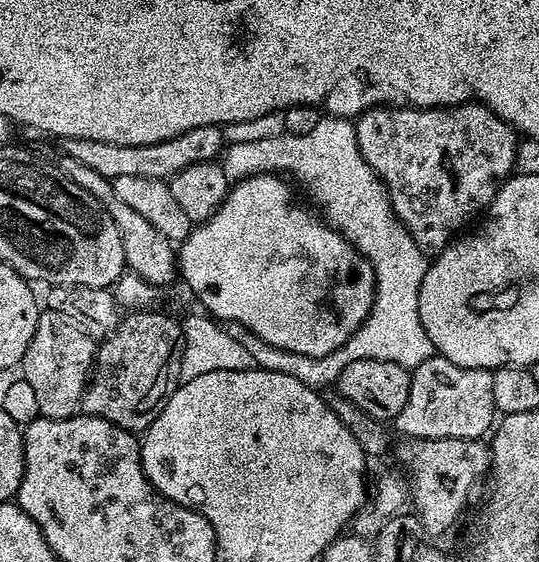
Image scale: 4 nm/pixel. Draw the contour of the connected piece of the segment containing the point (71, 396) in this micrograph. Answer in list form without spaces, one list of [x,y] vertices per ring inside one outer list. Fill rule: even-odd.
[[[41,312],[34,339],[30,339],[30,347],[26,347],[22,362],[22,380],[30,383],[34,390],[40,416],[62,419],[73,416],[80,409],[80,400],[90,384],[97,348],[97,342],[77,325],[70,324],[57,313]]]

